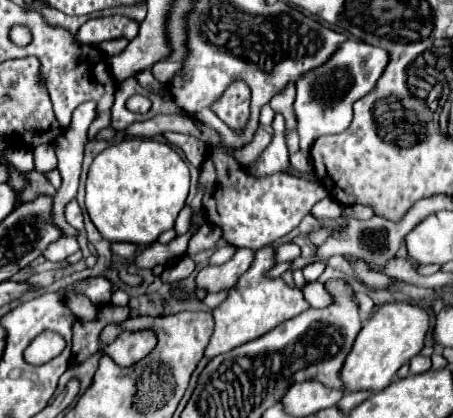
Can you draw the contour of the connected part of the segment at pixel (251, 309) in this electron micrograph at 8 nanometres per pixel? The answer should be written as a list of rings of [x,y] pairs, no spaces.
[[[272,246],[258,250],[252,268],[238,280],[238,284],[234,288],[230,288],[228,298],[214,310],[216,328],[214,328],[212,340],[206,348],[206,358],[214,358],[218,354],[224,354],[226,350],[242,346],[244,342],[256,340],[256,338],[264,336],[268,330],[276,328],[280,322],[286,322],[288,318],[294,318],[310,308],[310,304],[304,300],[302,290],[290,288],[282,278],[268,280],[264,276],[274,266],[272,254],[274,254]]]

